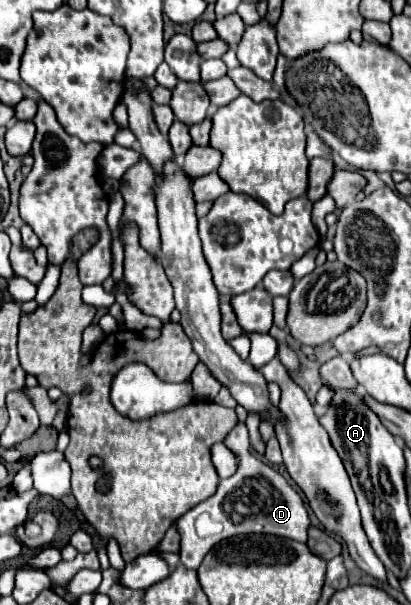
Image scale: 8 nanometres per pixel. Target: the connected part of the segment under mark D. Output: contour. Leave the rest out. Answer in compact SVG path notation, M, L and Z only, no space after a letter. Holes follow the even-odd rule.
M238 421L224 441L238 457L238 471L232 477L220 481L216 495L198 503L186 515L174 521L180 533L180 561L188 569L198 569L206 553L216 543L236 535L254 535L254 533L276 535L276 537L286 537L300 543L306 543L308 539L310 517L302 497L278 471L274 471L270 465L266 465L264 461L260 461L256 455L250 453L248 441L250 439L248 439L246 423ZM256 495L262 495L262 501Z

